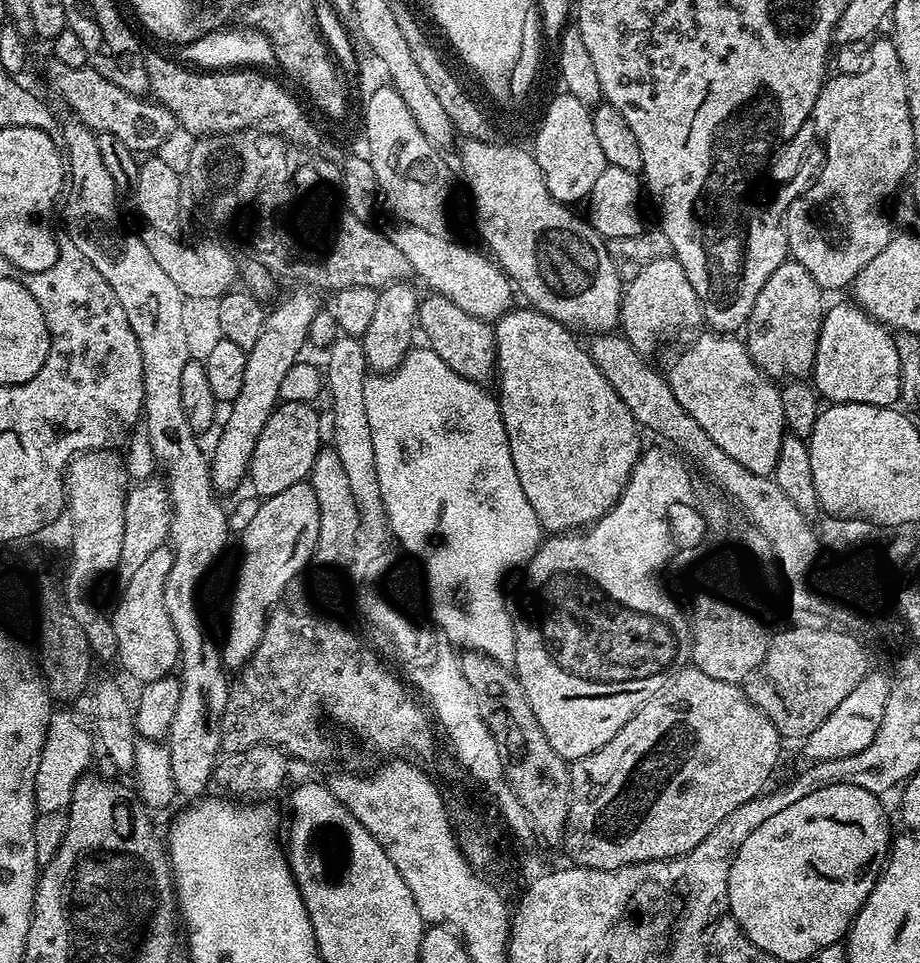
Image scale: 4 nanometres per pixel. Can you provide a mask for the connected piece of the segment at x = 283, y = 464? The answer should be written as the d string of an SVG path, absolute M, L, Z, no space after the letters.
M281 402L270 414L266 426L262 426L247 475L257 497L282 494L282 490L307 481L313 475L312 467L320 452L320 416L314 409L312 404Z

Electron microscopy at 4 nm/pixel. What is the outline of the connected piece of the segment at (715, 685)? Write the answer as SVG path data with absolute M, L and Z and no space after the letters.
M685 666L668 678L663 690L657 696L649 698L630 718L630 722L626 722L626 726L622 726L622 730L618 730L618 734L614 734L610 742L606 742L606 746L594 750L594 754L571 765L568 774L568 825L564 828L562 848L568 851L568 856L572 859L569 861L573 865L594 870L614 870L624 868L627 864L649 864L651 860L670 860L673 856L685 856L690 850L694 850L694 846L698 846L698 842L702 842L702 838L706 838L706 834L710 834L710 830L714 830L714 826L718 826L718 822L722 822L722 818L726 818L726 814L734 814L734 810L738 810L742 802L750 802L750 798L765 791L769 783L767 780L771 778L772 771L780 760L780 743L782 737L774 722L770 722L770 718L766 718L766 714L762 714L758 706L748 701L748 695L740 684L722 682L718 678L710 678L710 674L702 674L702 670L694 666Z

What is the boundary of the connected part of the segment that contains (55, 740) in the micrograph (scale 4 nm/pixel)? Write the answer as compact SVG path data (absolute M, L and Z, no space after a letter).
M53 711L50 726L46 730L46 742L42 746L42 758L38 762L38 774L34 778L37 813L64 812L67 809L74 786L89 771L94 736L89 729L88 732L70 713Z

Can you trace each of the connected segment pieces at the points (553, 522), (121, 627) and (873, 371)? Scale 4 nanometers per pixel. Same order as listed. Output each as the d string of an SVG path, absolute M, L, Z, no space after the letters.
M531 306L513 307L504 313L500 319L495 321L494 329L496 334L496 372L498 380L500 378L500 392L498 391L498 403L502 422L505 423L506 437L509 439L510 453L514 460L514 467L518 472L518 479L522 484L523 493L530 502L531 509L537 515L538 522L541 524L543 531L548 534L563 534L581 526L587 526L594 523L598 518L602 518L615 504L630 478L630 474L636 465L636 459L642 451L640 444L641 429L638 427L636 420L630 414L626 402L618 398L614 386L606 382L602 370L593 362L589 353L575 340L573 333L564 325L559 324L557 320L550 319L546 314L537 312Z
M163 546L143 557L132 572L116 609L112 612L112 636L116 639L116 652L121 666L136 680L148 683L166 676L170 664L180 653L180 643L174 633L173 622L164 608L166 578L170 574L173 551Z
M855 303L827 309L820 327L811 383L825 401L833 404L869 404L887 408L900 399L898 351L893 333L873 320Z

